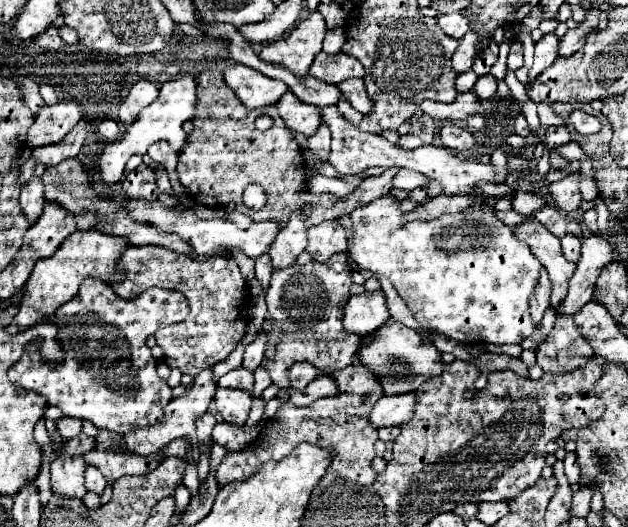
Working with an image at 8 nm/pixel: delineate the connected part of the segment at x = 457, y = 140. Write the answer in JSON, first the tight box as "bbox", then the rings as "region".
{"bbox":[439,123,475,151],"region":[[[447,123],[441,133],[439,133],[441,145],[453,151],[469,151],[475,147],[475,139],[471,135],[471,131],[467,131],[465,127],[457,127],[455,123]]]}

